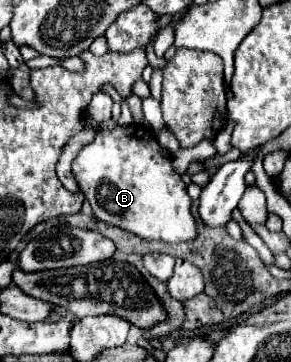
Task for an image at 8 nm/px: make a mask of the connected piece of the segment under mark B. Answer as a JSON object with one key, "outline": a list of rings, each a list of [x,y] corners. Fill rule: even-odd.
{"outline":[[[143,125],[97,133],[73,161],[73,175],[99,221],[129,231],[145,241],[183,243],[197,237],[187,185],[175,173],[169,151]]]}

